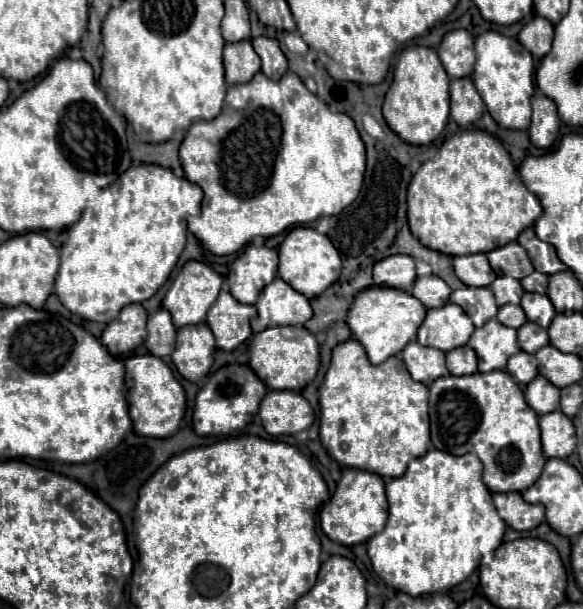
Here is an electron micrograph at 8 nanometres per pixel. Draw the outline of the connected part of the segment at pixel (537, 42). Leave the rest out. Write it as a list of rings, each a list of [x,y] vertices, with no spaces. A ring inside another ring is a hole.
[[[536,16],[532,22],[528,22],[520,34],[518,40],[522,46],[534,56],[534,58],[544,58],[550,52],[550,42],[554,40],[554,24],[542,16]]]

